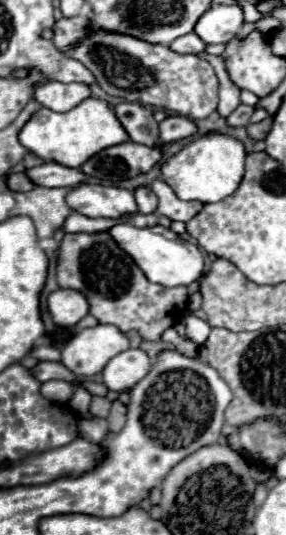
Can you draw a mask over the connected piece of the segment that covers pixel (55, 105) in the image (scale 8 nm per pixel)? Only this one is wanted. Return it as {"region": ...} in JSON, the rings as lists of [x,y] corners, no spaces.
{"region":[[[47,81],[35,87],[33,97],[51,111],[69,111],[79,105],[83,99],[91,97],[91,89],[85,83],[61,83]]]}

